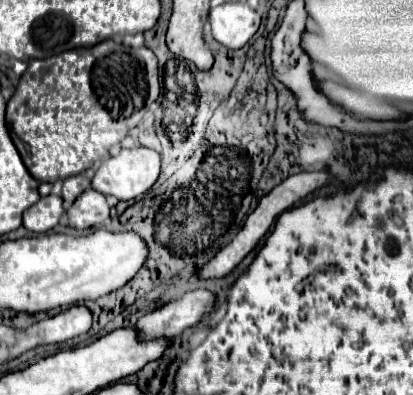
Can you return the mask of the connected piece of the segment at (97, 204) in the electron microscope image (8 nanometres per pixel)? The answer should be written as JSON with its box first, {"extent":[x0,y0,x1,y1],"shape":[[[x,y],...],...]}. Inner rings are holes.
{"extent":[68,188,124,230],"shape":[[[88,188],[68,208],[68,224],[74,230],[105,228],[106,221],[111,217],[111,208],[119,201],[124,200],[118,200],[116,196],[105,197],[97,190]]]}

